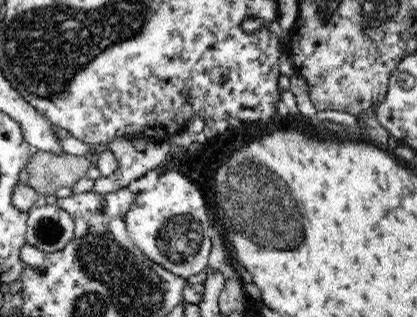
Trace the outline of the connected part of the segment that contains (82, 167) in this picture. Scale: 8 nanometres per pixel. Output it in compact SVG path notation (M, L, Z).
M34 151L30 161L26 164L28 183L31 188L36 190L38 195L48 197L54 195L63 187L73 187L80 178L86 177L90 166L93 165L95 165L95 160L92 156L73 156L65 153Z

